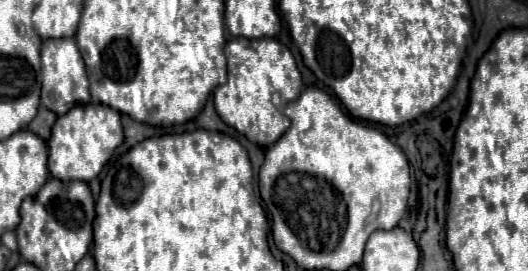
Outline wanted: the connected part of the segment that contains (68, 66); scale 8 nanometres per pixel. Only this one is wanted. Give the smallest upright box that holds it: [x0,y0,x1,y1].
[41,37,89,115]

